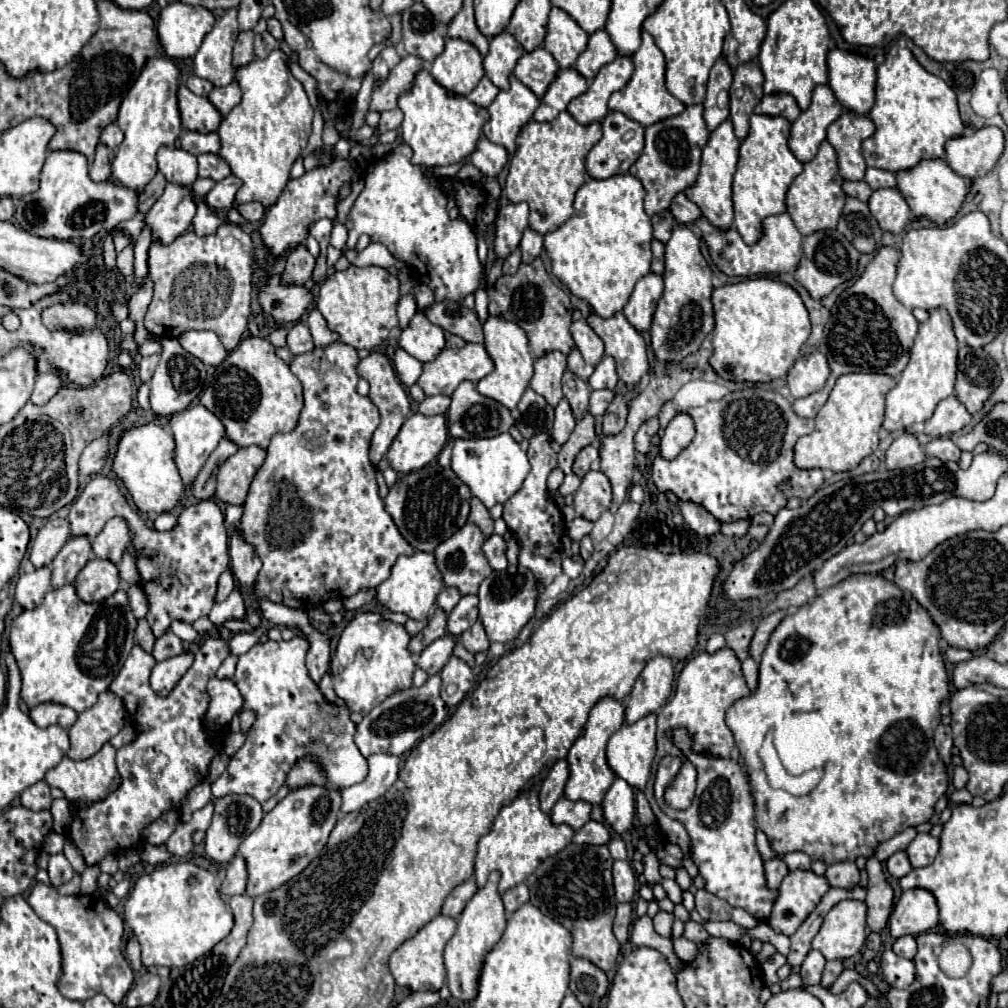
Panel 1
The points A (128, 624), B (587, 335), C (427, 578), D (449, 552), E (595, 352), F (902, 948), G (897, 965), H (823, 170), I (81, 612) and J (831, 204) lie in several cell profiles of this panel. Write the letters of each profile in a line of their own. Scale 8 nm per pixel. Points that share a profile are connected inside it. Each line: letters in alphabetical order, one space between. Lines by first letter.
A I
B E
C
D
F
G
H J

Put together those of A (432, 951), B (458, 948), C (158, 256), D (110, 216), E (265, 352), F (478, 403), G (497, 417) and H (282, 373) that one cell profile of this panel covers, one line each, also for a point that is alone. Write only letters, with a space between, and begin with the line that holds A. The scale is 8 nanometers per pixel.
A
B
C
D
E H
F G

